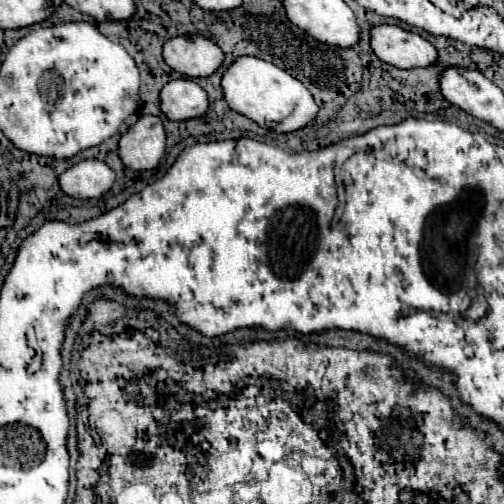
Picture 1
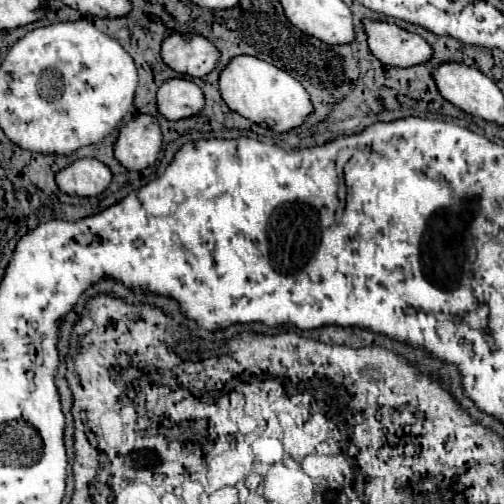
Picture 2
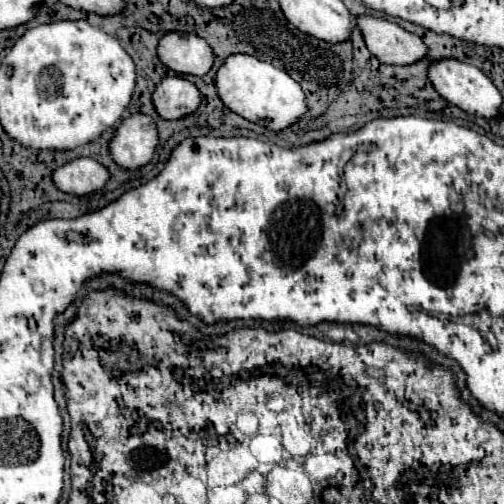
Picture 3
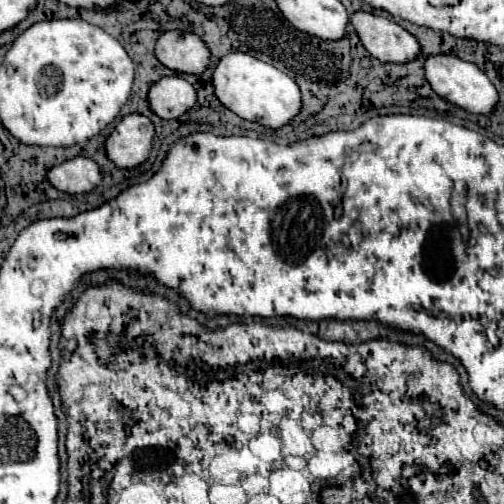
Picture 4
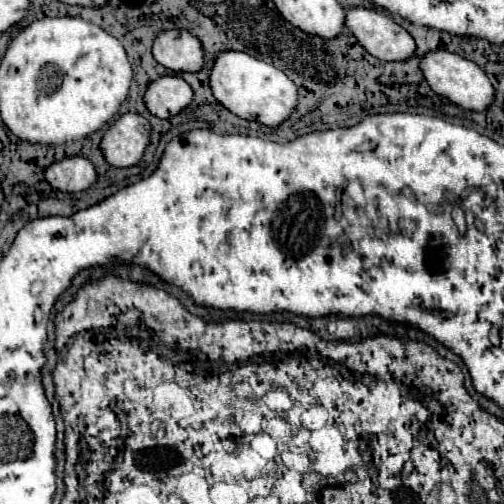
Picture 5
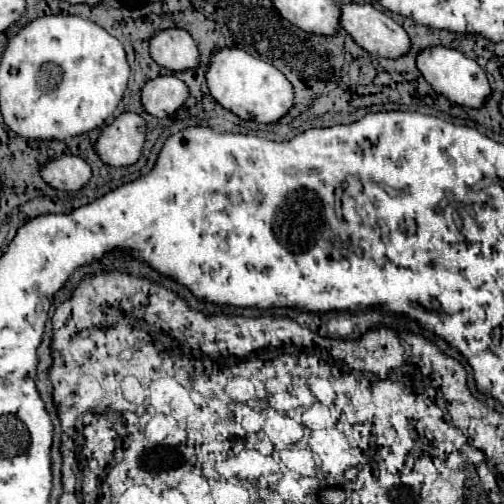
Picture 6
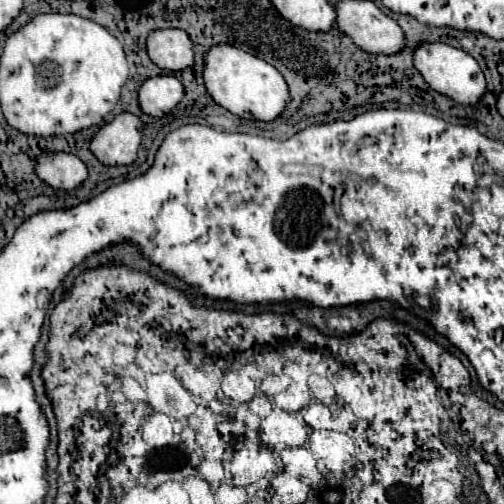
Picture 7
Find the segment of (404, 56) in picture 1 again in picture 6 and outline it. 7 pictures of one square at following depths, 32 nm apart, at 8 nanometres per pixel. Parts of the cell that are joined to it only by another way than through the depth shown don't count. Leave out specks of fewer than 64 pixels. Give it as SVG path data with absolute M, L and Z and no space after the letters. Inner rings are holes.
M344 2L340 4L340 26L354 38L354 42L366 52L382 58L396 58L410 50L410 38L402 26L398 26L390 16L376 10L370 2Z

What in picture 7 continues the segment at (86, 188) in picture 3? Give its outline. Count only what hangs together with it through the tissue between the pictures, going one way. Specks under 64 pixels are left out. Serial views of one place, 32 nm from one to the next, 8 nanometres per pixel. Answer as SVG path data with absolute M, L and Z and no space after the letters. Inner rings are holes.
M46 152L34 158L34 170L40 180L44 180L52 188L72 190L80 186L86 178L88 170L84 162L68 152Z

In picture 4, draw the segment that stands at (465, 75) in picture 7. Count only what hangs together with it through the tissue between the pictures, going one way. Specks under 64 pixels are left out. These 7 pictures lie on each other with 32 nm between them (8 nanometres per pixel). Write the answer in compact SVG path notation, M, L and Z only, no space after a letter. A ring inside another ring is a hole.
M434 54L428 56L424 62L424 72L426 72L426 80L430 82L432 90L446 98L448 102L464 108L466 112L474 112L474 114L490 114L494 104L498 102L498 92L492 86L492 82L488 80L488 76L476 68L476 64L460 60L458 56L452 54Z

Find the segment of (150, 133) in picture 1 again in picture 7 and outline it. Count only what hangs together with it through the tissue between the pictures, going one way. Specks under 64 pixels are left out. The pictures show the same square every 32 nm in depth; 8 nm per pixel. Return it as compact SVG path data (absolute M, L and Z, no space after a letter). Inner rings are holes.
M128 112L104 124L90 140L90 152L106 166L132 164L142 140L142 122Z

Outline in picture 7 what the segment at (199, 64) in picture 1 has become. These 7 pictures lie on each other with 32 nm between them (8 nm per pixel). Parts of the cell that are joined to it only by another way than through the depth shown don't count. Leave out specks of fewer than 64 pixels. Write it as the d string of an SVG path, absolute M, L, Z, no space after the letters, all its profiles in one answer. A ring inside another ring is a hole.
M154 30L146 38L146 48L150 60L162 70L178 72L194 62L192 42L184 30Z

